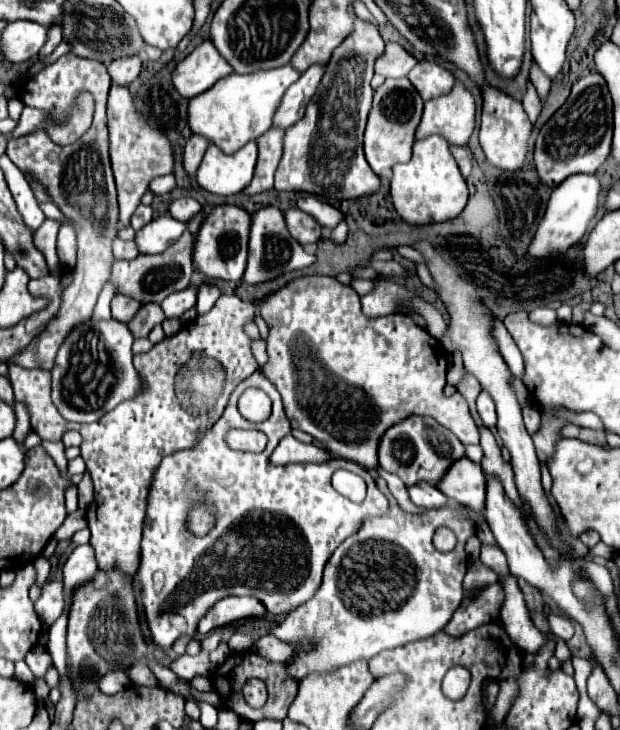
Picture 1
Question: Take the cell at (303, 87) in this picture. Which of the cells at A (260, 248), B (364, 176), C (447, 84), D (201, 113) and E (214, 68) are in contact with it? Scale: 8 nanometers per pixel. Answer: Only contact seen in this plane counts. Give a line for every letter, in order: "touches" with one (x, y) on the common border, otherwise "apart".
A: apart
B: touches (311, 99)
C: apart
D: touches (281, 99)
E: apart

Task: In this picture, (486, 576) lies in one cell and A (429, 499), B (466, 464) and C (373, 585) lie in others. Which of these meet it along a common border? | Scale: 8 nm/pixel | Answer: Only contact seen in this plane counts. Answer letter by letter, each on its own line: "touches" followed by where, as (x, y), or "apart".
A: apart
B: apart
C: touches (463, 580)

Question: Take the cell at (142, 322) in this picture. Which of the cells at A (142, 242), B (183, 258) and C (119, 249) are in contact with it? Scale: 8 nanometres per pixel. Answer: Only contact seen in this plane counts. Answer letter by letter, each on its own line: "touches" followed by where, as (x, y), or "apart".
A: apart
B: touches (150, 303)
C: apart

